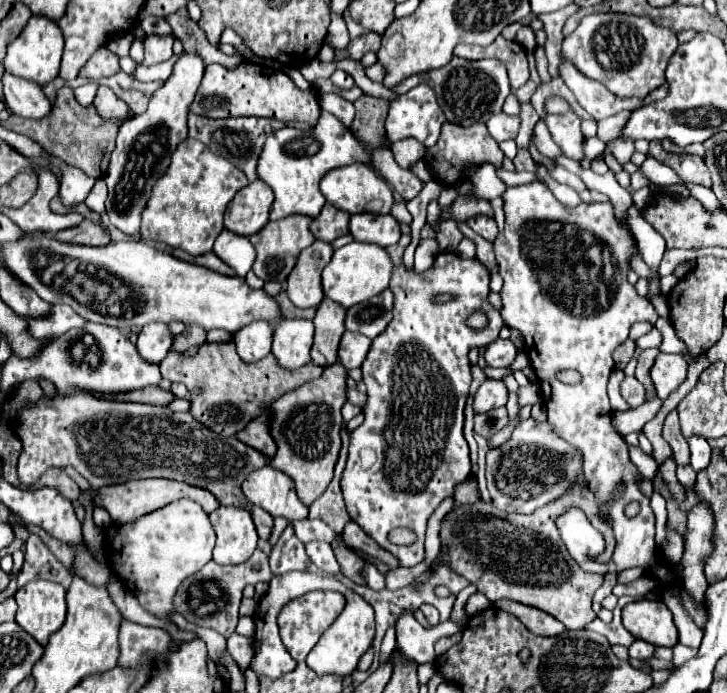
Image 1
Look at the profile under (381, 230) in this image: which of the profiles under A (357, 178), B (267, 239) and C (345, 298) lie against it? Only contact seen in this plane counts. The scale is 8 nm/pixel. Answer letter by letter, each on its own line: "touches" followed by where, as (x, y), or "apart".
A: touches (371, 212)
B: apart
C: touches (370, 242)

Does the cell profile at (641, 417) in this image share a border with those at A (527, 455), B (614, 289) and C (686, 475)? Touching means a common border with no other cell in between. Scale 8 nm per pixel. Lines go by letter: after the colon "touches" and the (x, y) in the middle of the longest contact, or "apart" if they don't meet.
A: apart
B: touches (614, 427)
C: apart

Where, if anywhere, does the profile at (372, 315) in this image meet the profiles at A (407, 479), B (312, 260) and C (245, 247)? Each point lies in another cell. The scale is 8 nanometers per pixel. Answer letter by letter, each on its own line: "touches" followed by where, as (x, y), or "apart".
A: touches (391, 312)
B: apart
C: apart

